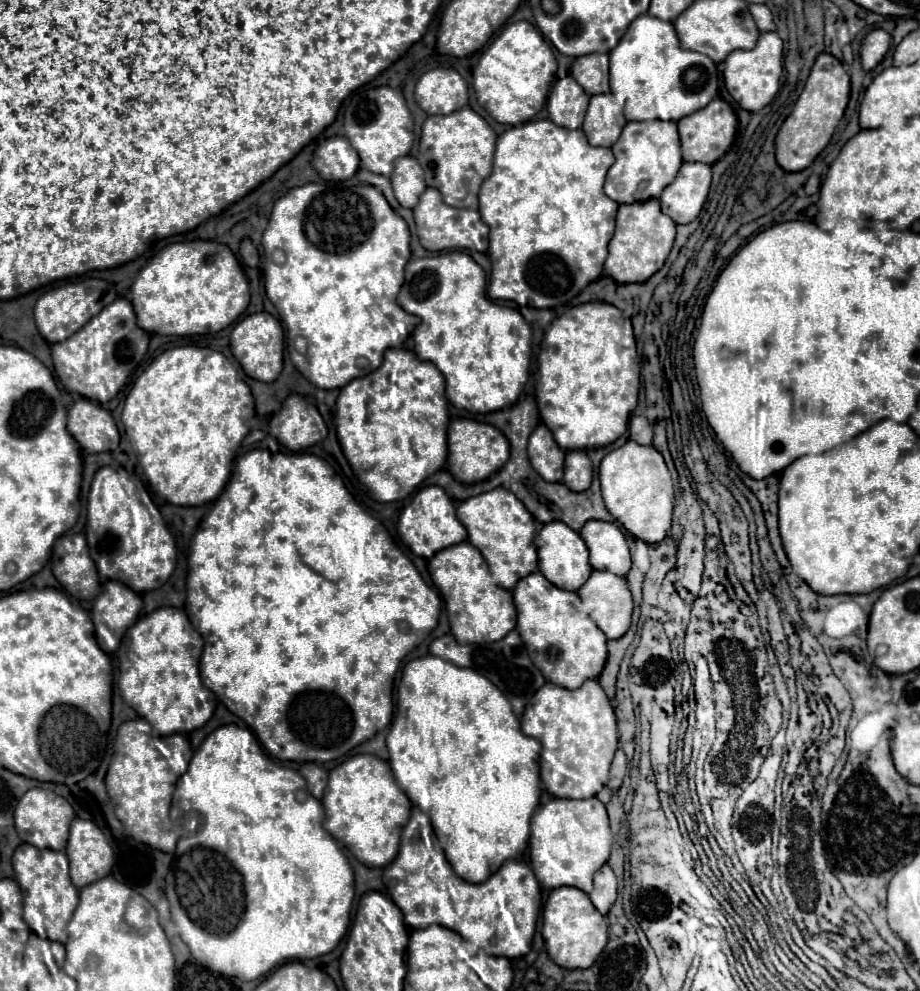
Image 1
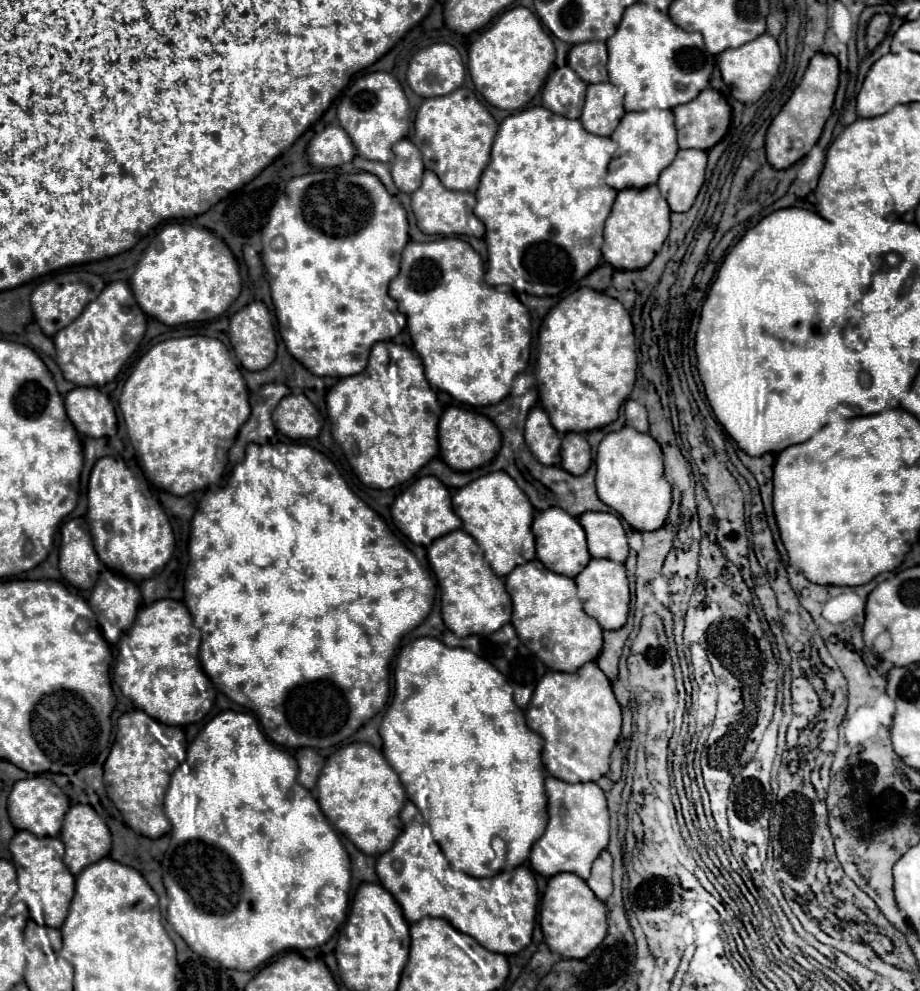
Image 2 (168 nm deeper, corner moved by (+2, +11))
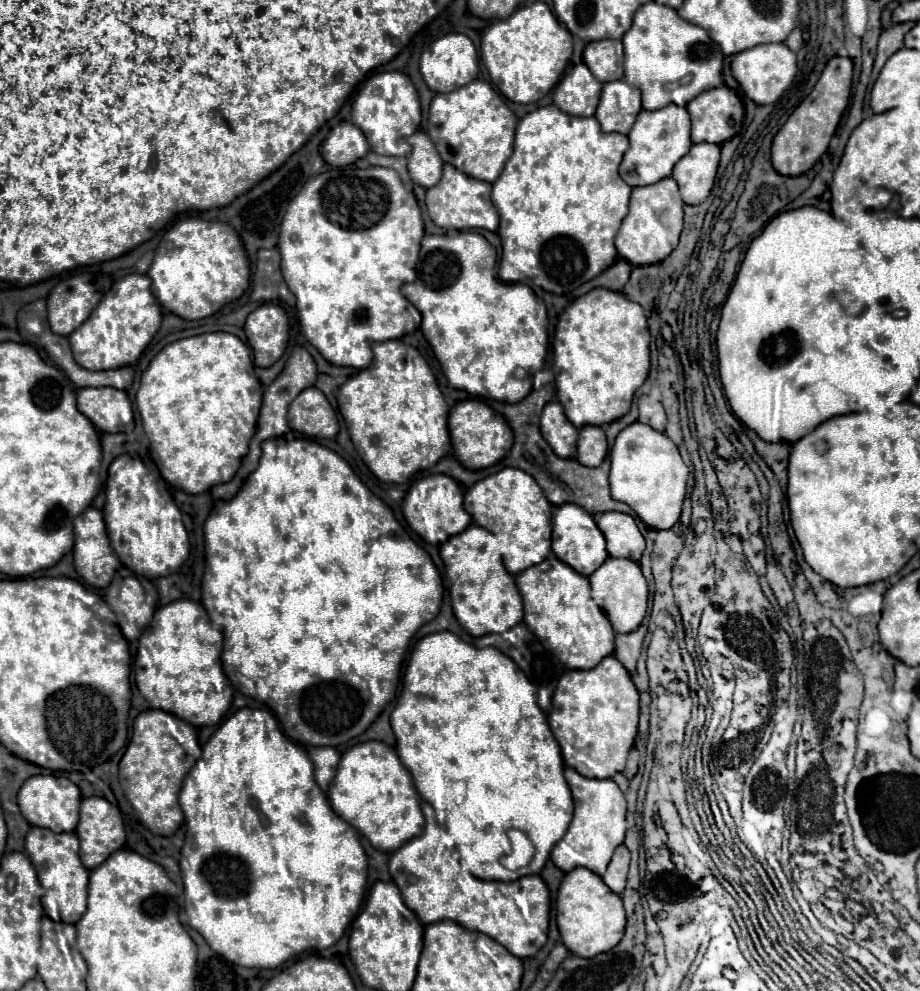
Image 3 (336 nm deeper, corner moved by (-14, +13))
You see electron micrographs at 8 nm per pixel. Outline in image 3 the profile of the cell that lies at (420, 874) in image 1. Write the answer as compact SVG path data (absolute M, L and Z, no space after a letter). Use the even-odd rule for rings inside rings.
M422 801L426 817L426 829L422 835L410 839L390 857L390 875L408 901L408 907L416 913L422 925L450 919L468 931L478 931L500 945L512 955L526 959L534 957L546 943L551 898L548 887L540 875L524 875L518 881L482 881L460 869L460 857L454 839L444 827L436 823L434 809Z

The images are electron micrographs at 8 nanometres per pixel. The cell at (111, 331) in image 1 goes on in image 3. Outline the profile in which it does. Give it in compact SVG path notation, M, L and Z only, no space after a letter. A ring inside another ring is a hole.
M126 275L102 297L90 317L68 335L74 361L80 367L90 371L106 371L134 363L142 355L162 321L162 307L152 295L150 283L148 275Z

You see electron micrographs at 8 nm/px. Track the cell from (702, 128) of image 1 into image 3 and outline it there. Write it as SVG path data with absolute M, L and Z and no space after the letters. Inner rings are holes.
M726 85L708 89L686 105L692 117L694 143L724 143L732 139L744 119L744 107L736 91Z

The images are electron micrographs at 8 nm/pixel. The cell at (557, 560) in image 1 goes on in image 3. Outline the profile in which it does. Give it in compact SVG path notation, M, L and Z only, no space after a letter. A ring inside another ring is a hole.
M572 503L560 505L556 509L554 529L552 529L552 551L560 561L568 563L572 569L576 569L580 575L586 575L586 577L592 575L608 559L606 541L602 531L594 523L594 517L586 509L580 509L578 505L572 505Z

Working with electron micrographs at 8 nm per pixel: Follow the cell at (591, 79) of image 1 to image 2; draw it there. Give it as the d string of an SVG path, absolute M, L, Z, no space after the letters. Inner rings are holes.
M588 41L574 45L568 53L568 65L580 75L584 83L608 81L606 71L606 43Z

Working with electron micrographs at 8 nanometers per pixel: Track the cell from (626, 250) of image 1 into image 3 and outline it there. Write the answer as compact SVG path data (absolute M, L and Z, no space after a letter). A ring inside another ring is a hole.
M672 177L660 179L654 185L636 187L630 197L630 211L616 235L616 249L620 258L632 265L652 265L664 261L664 257L676 249L676 241L682 231L682 207L684 203Z

